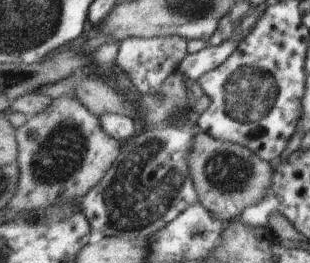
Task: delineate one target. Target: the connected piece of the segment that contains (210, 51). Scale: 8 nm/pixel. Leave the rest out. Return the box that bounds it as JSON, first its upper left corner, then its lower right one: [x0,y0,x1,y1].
[178,40,237,81]

